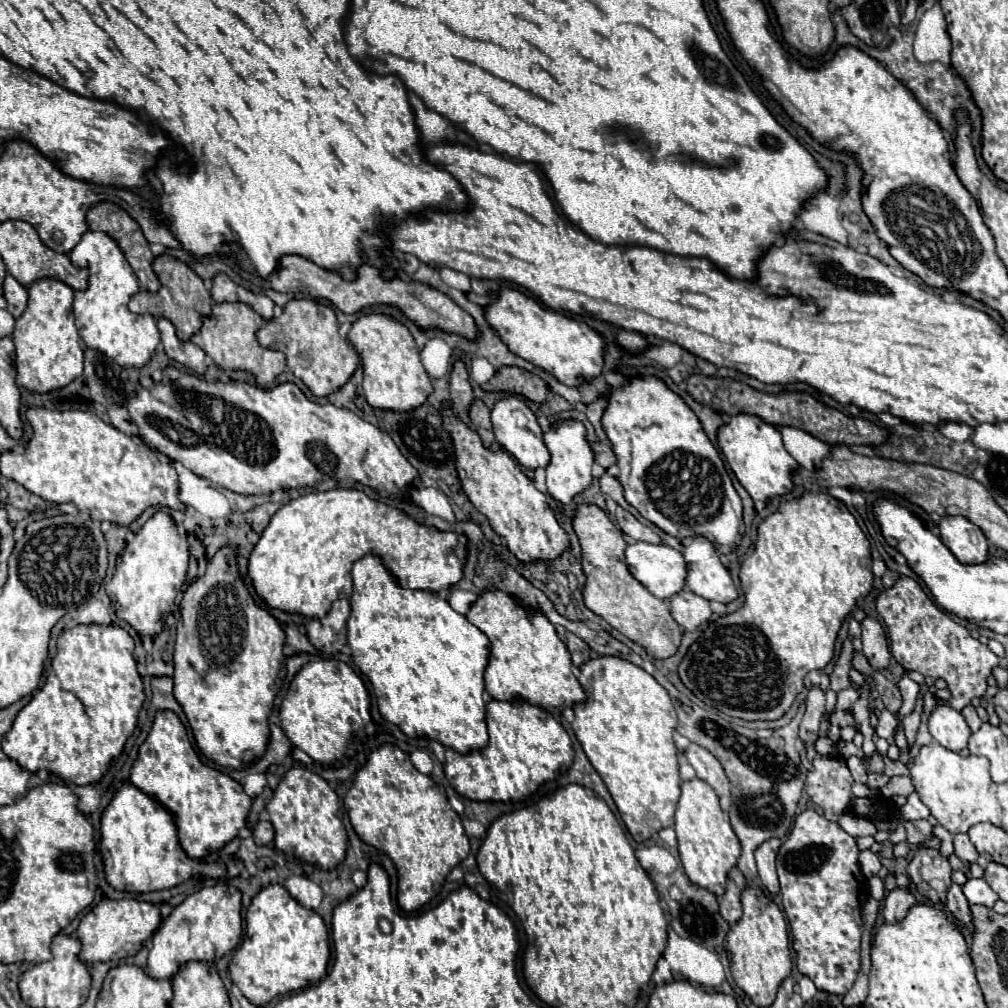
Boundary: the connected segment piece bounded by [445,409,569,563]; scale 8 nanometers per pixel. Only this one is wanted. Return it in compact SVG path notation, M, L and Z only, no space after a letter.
M445 411L445 429L453 437L457 471L465 495L479 513L489 519L491 529L507 541L509 551L519 561L551 561L569 549L569 535L557 523L547 505L547 497L519 469L515 459L503 449L483 447L479 435L461 423L453 411Z

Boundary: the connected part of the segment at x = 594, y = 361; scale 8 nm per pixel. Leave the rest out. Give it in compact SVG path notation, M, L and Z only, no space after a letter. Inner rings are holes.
M501 289L493 305L485 307L485 317L497 335L509 345L509 351L549 371L559 383L577 387L577 383L591 381L603 371L605 349L601 333L591 329L587 323L539 305L533 297L527 297L517 289Z

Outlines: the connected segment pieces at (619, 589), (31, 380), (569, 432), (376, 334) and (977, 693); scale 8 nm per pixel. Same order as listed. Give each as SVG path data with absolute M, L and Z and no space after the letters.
M579 505L573 527L583 549L583 571L587 575L583 599L587 609L603 617L613 629L623 633L633 643L645 647L645 651L653 659L671 657L679 649L683 631L681 627L677 627L677 621L671 617L669 601L657 599L655 595L651 595L629 573L625 565L627 543L623 541L621 533L615 529L609 515L595 505Z
M39 279L29 287L29 305L15 321L17 385L33 393L49 393L69 385L83 373L83 345L73 321L73 289L57 279Z
M561 421L555 423L547 433L545 433L545 445L551 453L551 461L545 469L547 473L547 493L557 499L559 503L571 503L573 497L581 491L585 491L593 477L591 477L591 467L593 467L593 453L591 447L585 439L585 427L579 421Z
M363 315L351 325L349 341L363 363L363 393L373 409L381 411L411 411L425 403L433 393L431 379L427 377L419 359L419 349L407 327L387 315Z
M899 577L891 589L877 597L877 613L887 625L891 653L897 663L903 665L903 669L927 669L927 675L931 675L933 669L951 669L945 673L945 681L953 697L939 703L949 703L953 709L963 709L973 697L979 699L985 695L987 677L995 665L1007 669L1007 659L997 657L987 645L973 639L963 625L951 621L951 617L945 615L911 577Z

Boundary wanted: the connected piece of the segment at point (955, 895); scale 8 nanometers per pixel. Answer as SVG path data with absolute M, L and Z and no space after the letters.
M951 885L947 891L947 909L953 913L953 917L967 929L967 933L975 933L973 929L973 921L971 921L971 911L969 911L969 903L961 891L959 885Z

